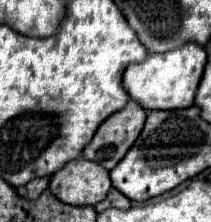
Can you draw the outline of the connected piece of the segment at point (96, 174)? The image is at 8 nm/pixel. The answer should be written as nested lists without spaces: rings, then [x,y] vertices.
[[[77,158],[65,164],[51,176],[49,190],[71,206],[95,206],[101,202],[111,188],[111,178],[105,168],[91,160]]]

